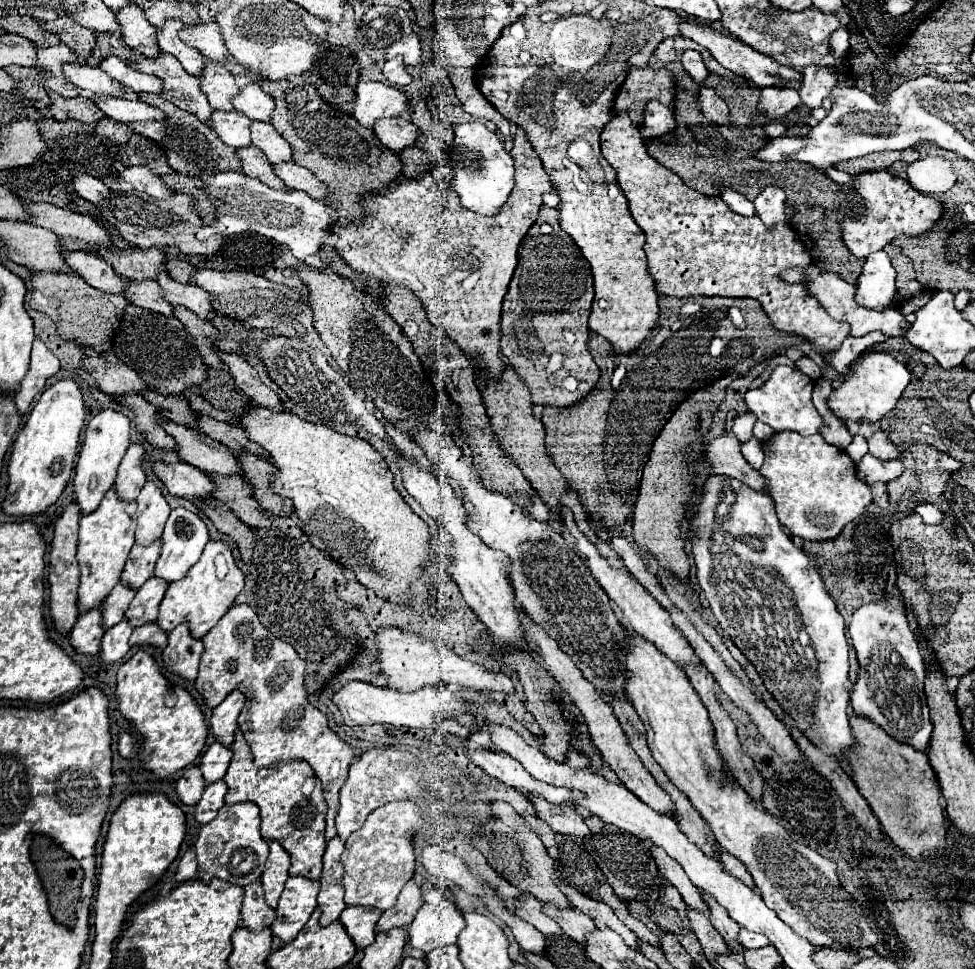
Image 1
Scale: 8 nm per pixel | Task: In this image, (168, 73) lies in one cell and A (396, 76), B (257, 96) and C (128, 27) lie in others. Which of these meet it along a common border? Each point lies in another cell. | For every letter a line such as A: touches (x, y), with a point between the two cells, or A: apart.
A: apart
B: apart
C: touches (150, 57)

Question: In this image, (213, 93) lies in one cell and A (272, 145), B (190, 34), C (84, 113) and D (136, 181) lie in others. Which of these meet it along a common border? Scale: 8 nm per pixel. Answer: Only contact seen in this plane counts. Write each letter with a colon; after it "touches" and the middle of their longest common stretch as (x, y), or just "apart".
A: apart
B: touches (214, 62)
C: apart
D: apart

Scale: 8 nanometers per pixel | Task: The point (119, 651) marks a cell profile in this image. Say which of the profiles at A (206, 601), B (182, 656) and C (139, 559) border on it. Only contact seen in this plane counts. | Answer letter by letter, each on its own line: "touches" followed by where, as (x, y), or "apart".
A: apart
B: apart
C: apart

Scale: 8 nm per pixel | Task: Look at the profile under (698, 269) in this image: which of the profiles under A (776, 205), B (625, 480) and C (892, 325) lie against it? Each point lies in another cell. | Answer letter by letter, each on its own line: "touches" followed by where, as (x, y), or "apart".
A: touches (764, 223)
B: touches (762, 309)
C: touches (813, 295)

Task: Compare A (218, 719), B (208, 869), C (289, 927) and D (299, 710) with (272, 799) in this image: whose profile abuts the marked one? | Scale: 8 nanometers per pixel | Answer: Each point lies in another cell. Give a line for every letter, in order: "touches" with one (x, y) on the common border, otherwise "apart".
A: touches (234, 736)
B: touches (259, 815)
C: touches (304, 875)
D: touches (327, 808)

